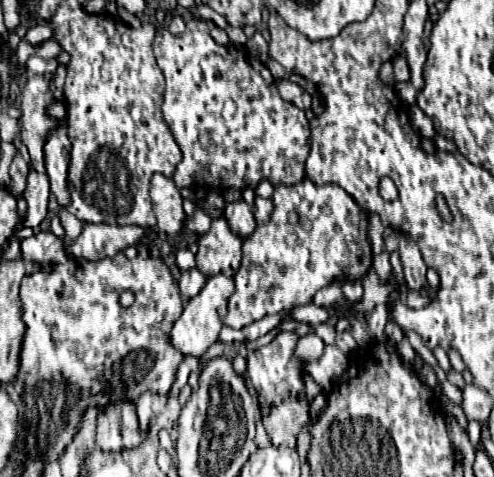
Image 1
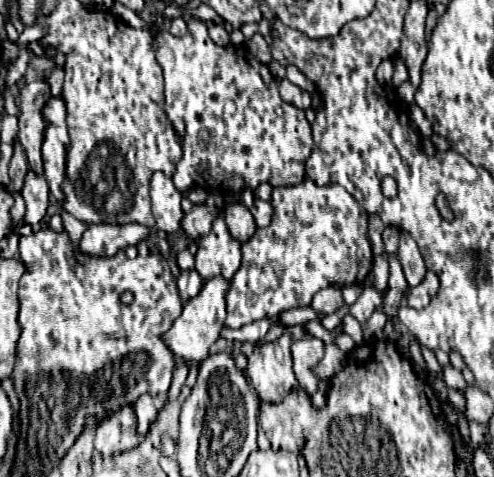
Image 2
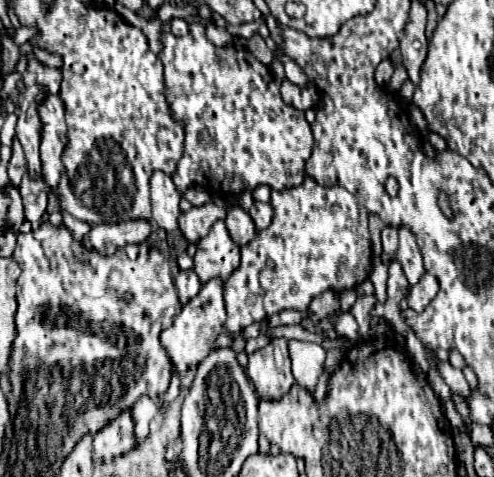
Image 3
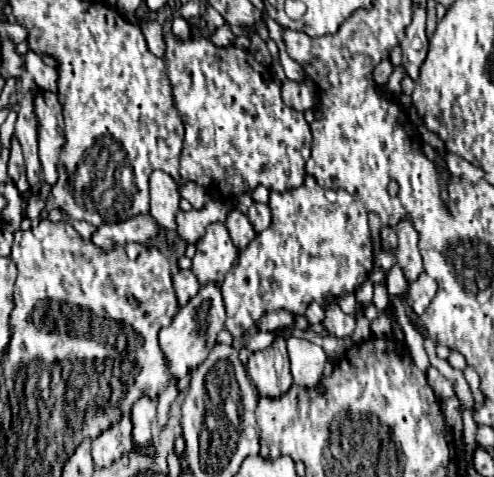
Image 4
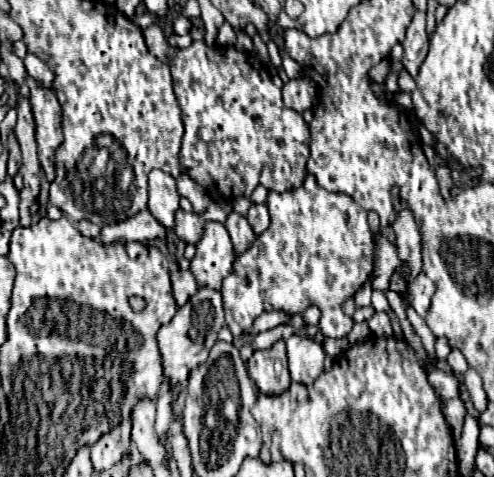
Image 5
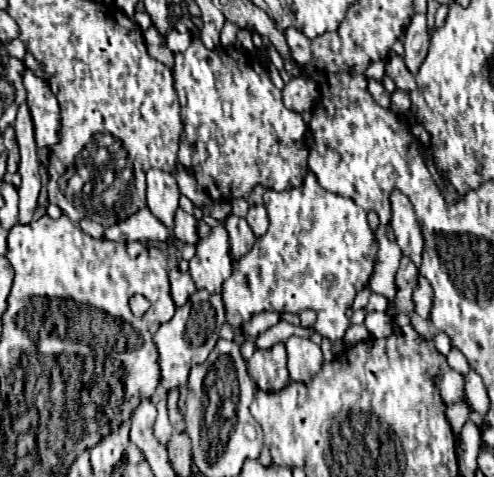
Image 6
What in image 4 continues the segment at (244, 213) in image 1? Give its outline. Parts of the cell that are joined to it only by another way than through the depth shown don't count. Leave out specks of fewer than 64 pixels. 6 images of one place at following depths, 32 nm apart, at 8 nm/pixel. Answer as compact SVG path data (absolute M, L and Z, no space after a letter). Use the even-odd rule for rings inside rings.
M232 210L228 214L226 228L228 228L230 238L232 238L232 242L236 244L238 250L244 250L256 238L256 232L254 232L248 216L242 214L242 212L238 212L238 210Z

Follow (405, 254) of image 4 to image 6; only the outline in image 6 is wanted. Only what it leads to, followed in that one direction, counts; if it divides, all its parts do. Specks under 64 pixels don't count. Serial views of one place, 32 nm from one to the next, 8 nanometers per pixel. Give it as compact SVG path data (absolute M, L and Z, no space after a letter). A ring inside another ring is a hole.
M392 190L390 208L392 208L390 226L396 234L396 242L402 248L402 254L408 254L412 258L412 262L416 266L420 266L424 240L422 240L420 224L416 220L416 214L414 214L410 200L400 190Z

